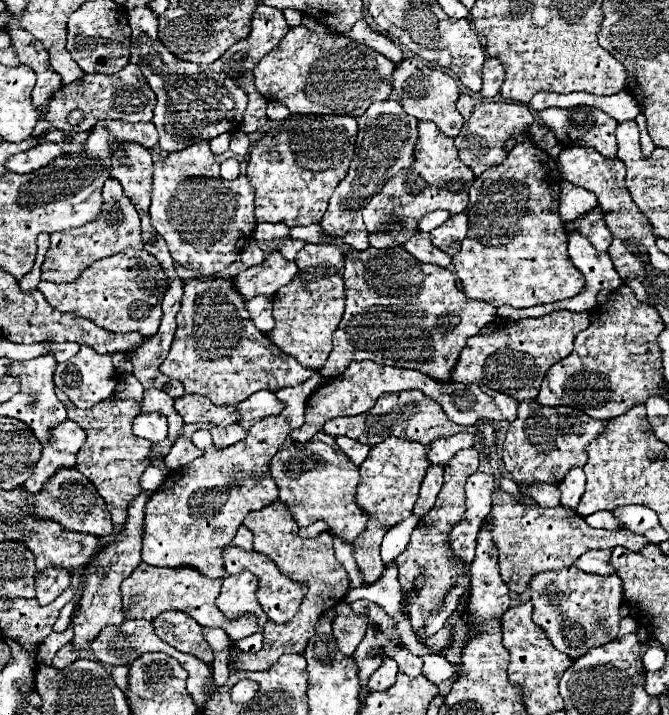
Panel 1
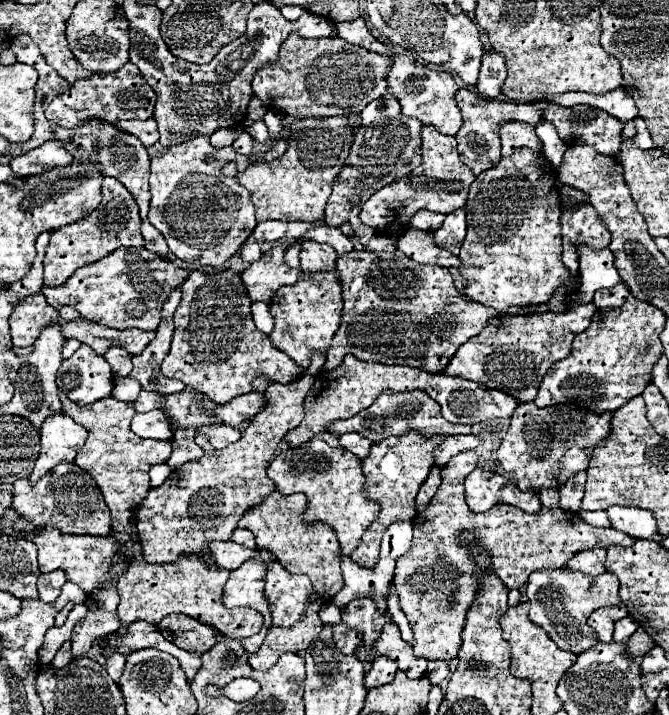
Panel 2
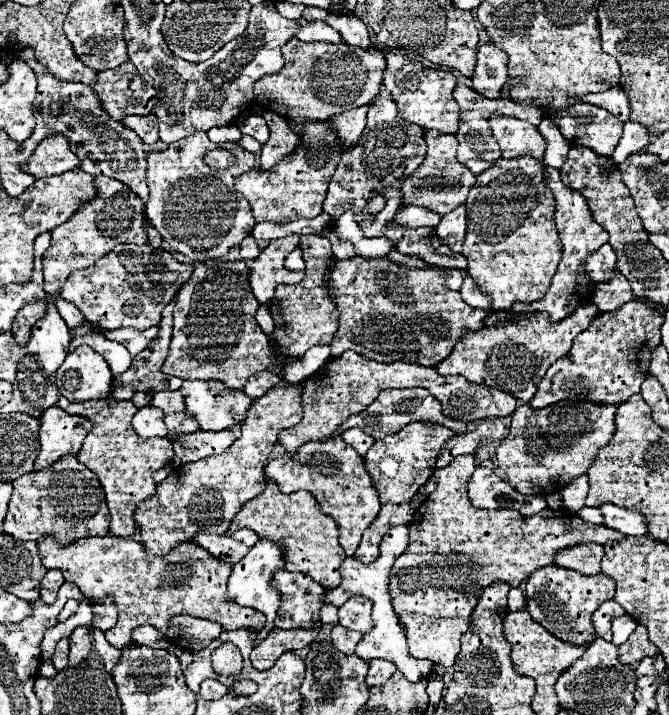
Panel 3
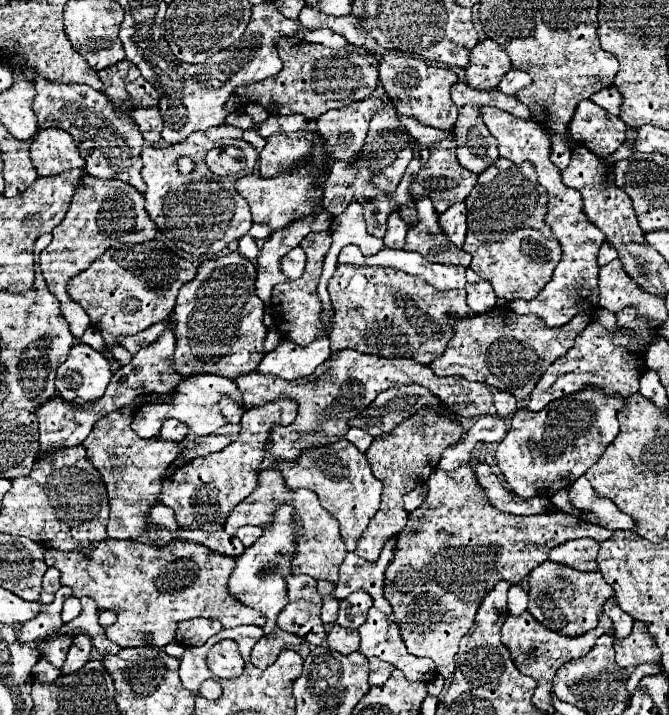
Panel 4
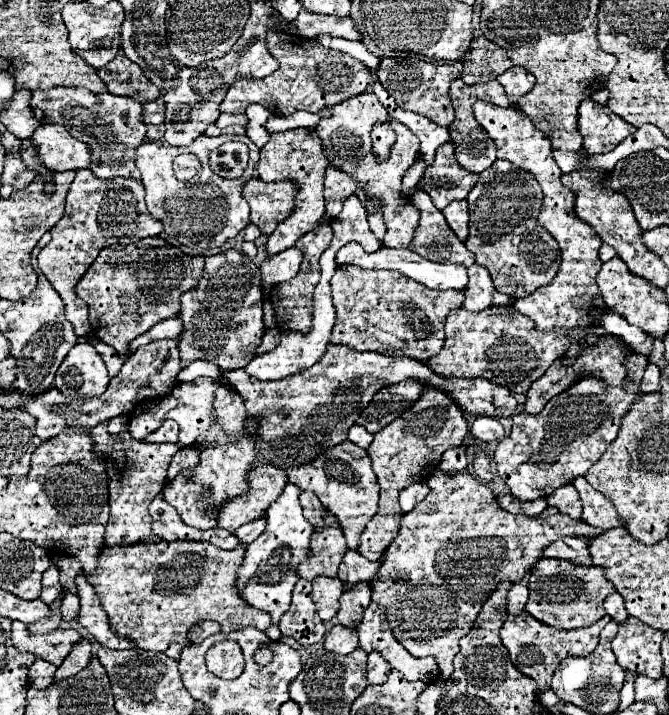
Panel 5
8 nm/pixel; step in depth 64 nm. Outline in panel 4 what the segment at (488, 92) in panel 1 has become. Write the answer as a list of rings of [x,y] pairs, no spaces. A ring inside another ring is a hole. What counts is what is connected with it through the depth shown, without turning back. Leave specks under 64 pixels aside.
[[[484,40],[472,48],[466,80],[468,86],[472,88],[492,90],[500,84],[508,70],[510,70],[508,54],[494,40]]]

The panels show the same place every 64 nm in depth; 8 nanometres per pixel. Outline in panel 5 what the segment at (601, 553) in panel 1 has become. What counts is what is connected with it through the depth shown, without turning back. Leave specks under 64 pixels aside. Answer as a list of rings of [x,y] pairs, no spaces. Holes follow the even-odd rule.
[[[562,538],[550,544],[544,550],[546,558],[558,558],[558,560],[570,560],[578,566],[592,566],[592,556],[588,552],[590,540],[586,538]]]

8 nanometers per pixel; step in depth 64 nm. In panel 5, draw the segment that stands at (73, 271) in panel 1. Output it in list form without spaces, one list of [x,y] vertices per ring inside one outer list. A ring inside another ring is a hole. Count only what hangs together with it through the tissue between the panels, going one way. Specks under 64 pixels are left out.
[[[78,170],[76,180],[66,198],[66,212],[62,220],[50,230],[52,240],[38,254],[38,266],[52,288],[60,294],[68,322],[74,326],[76,336],[84,338],[90,332],[88,308],[74,292],[80,276],[94,262],[98,252],[112,244],[132,244],[142,238],[160,236],[162,224],[154,220],[144,204],[144,186],[132,178],[96,178],[90,170]]]

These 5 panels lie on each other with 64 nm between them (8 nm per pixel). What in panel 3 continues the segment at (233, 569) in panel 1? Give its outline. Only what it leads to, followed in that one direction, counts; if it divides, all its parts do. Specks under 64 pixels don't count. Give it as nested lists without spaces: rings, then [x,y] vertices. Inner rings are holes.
[[[198,534],[196,544],[202,546],[204,550],[208,550],[212,556],[216,556],[218,560],[226,562],[226,564],[238,564],[242,560],[242,556],[248,554],[248,546],[236,542],[232,536],[224,534],[224,536],[216,536],[216,534]],[[280,570],[272,576],[272,586],[280,592],[280,608],[276,612],[276,628],[314,628],[314,618],[320,616],[324,604],[324,588],[310,576],[300,572]]]

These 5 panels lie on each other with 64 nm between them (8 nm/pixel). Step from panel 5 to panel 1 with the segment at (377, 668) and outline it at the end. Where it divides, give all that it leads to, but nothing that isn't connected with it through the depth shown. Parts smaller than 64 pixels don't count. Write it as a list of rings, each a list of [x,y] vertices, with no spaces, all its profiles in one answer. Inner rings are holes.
[[[384,658],[382,666],[372,674],[370,682],[368,682],[368,690],[370,692],[378,692],[378,690],[388,690],[398,674],[398,664],[392,658]]]

